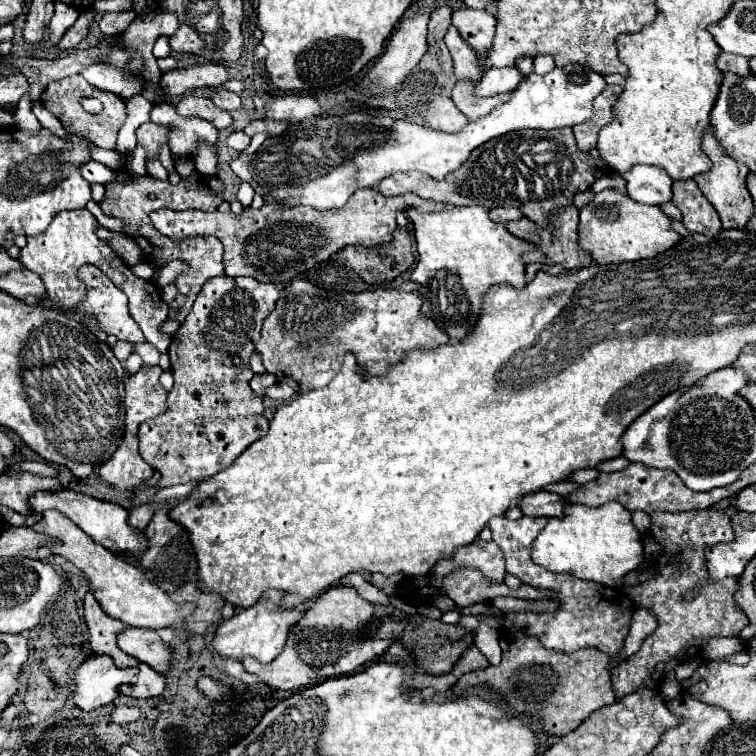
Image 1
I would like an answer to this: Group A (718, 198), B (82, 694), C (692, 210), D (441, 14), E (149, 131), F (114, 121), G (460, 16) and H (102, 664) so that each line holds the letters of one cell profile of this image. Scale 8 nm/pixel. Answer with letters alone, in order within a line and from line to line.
A
B H
C
D
E
F
G

